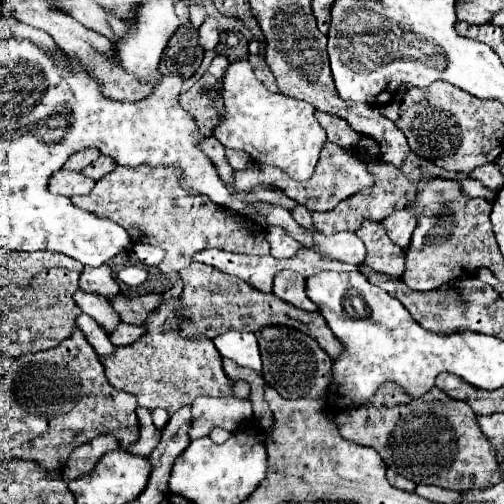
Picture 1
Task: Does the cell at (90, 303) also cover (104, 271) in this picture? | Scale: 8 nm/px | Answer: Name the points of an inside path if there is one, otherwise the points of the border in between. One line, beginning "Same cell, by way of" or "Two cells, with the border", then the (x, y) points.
Two cells, with the border (79, 289), (87, 293), (101, 294), (102, 296), (105, 296), (106, 298), (110, 299)

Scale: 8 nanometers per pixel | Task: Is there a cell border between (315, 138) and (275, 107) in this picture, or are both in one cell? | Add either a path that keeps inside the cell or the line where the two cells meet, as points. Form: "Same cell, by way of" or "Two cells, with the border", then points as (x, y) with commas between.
Same cell, by way of (293, 120)

